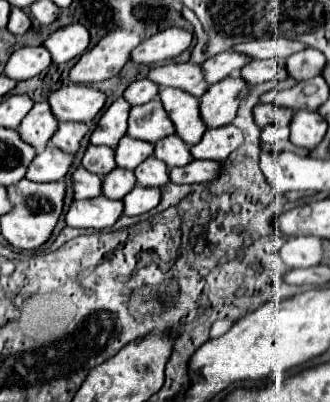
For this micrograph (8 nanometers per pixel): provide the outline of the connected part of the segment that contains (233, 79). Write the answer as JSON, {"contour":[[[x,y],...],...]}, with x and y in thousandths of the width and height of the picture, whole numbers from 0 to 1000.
{"contour":[[[688,189],[670,204],[652,204],[609,239],[609,294],[627,318],[664,318],[694,308],[730,249],[748,239],[748,209],[724,189]]]}

